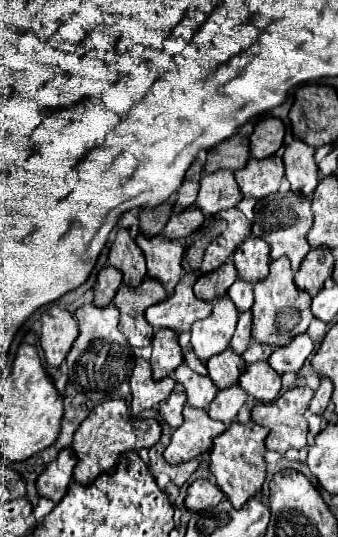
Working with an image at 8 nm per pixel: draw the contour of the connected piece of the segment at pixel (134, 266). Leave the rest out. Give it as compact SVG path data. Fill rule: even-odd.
M119 229L109 251L109 263L123 273L123 283L137 287L145 277L145 257L129 235L129 229Z

